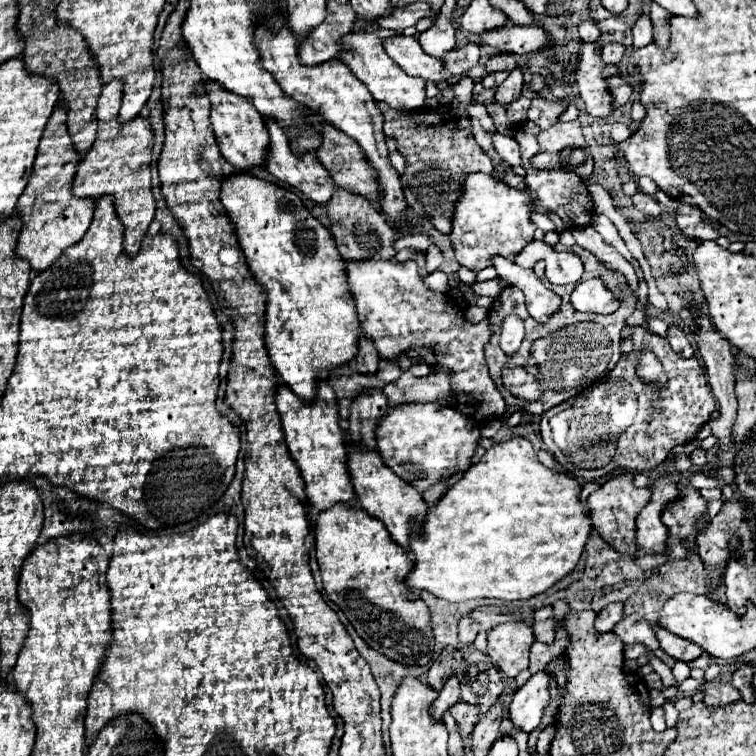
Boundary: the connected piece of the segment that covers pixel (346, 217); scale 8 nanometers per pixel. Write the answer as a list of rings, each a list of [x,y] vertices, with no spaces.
[[[336,189],[334,197],[326,205],[330,217],[330,231],[334,235],[336,247],[346,261],[364,261],[364,259],[392,259],[396,255],[394,241],[398,233],[394,233],[392,225],[386,221],[382,213],[376,213],[372,203],[364,197],[358,197],[346,189]]]

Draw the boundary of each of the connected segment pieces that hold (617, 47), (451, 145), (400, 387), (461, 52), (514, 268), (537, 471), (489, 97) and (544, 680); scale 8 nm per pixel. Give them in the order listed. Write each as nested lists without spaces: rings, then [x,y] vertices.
[[[608,43],[608,45],[604,45],[604,49],[602,49],[602,59],[606,61],[606,63],[612,63],[612,65],[620,65],[620,61],[622,61],[622,57],[624,57],[624,47],[620,45],[620,43]]]
[[[378,103],[384,115],[384,135],[396,139],[396,149],[406,159],[406,171],[400,177],[404,197],[416,215],[430,219],[430,223],[444,235],[452,231],[452,219],[458,199],[462,197],[462,181],[466,173],[492,173],[490,157],[478,147],[472,131],[452,121],[446,111],[420,109],[414,113],[402,113],[390,109],[386,103]]]
[[[404,371],[398,381],[384,387],[390,407],[406,403],[428,403],[440,401],[448,395],[450,377],[446,373],[432,373],[426,377],[414,377],[410,371]]]
[[[468,43],[464,47],[454,47],[452,51],[448,51],[444,57],[444,65],[448,73],[460,75],[466,73],[466,69],[474,67],[478,59],[480,59],[480,46],[476,43]]]
[[[494,257],[494,269],[498,271],[500,279],[522,289],[522,293],[526,295],[528,313],[538,323],[546,323],[554,313],[560,311],[560,303],[562,303],[560,295],[546,289],[546,285],[536,277],[532,269],[522,269],[514,261],[500,257]]]
[[[516,437],[492,445],[480,463],[472,465],[462,479],[428,509],[424,533],[414,535],[410,543],[410,549],[416,555],[416,567],[408,575],[406,585],[430,591],[446,601],[476,597],[518,601],[546,593],[576,569],[586,539],[592,533],[592,523],[580,501],[580,491],[582,485],[576,477],[542,465],[528,439]]]
[[[480,83],[474,85],[474,91],[472,91],[472,103],[494,103],[494,93],[496,89],[486,89],[482,87]]]
[[[544,670],[530,677],[530,681],[516,691],[508,709],[508,719],[516,729],[530,733],[540,725],[542,711],[550,699],[548,683],[550,683],[550,675],[546,675]]]

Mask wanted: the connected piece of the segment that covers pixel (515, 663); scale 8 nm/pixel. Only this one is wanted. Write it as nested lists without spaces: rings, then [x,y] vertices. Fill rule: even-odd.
[[[502,623],[488,633],[488,657],[508,677],[516,677],[528,667],[528,649],[534,643],[530,625]]]

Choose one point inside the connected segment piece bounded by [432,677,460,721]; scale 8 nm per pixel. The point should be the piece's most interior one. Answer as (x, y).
(450, 695)

